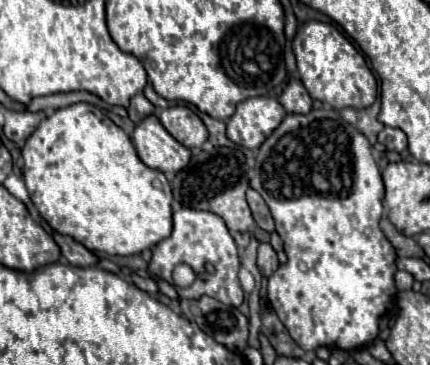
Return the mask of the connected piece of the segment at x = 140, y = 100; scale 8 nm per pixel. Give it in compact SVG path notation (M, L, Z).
M136 94L134 98L130 98L130 106L128 106L128 116L130 120L136 124L140 122L144 116L154 114L154 106L146 100L144 94Z

